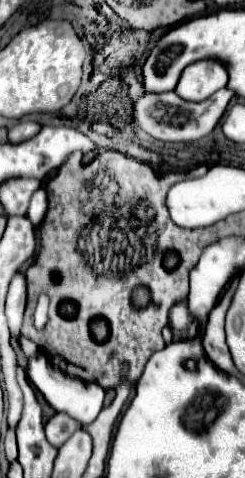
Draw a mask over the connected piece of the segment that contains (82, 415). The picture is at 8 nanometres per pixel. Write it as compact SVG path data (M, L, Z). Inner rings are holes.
M34 354L28 358L28 378L44 394L44 398L48 400L48 404L54 410L62 410L62 412L70 414L82 426L92 423L103 408L106 392L102 386L66 374L54 362L50 362L48 356L44 356L44 354Z

